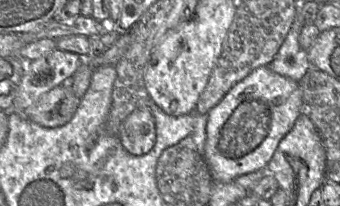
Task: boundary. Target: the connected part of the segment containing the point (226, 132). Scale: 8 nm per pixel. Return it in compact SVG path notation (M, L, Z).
M266 65L236 83L207 113L203 157L212 179L227 183L241 175L266 170L280 141L301 114L301 106L299 82L277 74Z

